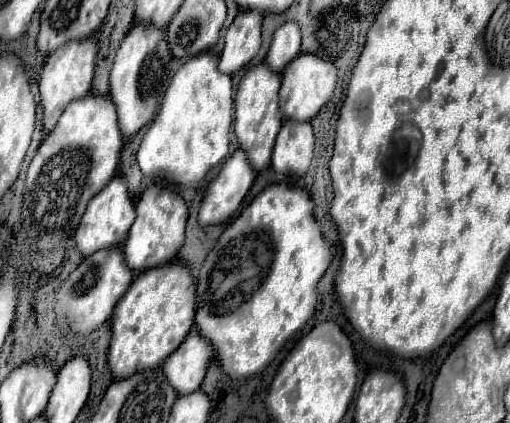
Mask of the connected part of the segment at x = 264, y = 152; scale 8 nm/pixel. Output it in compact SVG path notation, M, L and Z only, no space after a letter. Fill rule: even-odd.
M258 64L250 68L244 78L240 80L238 92L236 92L236 108L234 108L234 134L238 138L238 144L246 150L250 164L256 172L264 170L270 164L272 148L276 134L282 126L282 112L278 104L278 88L280 88L280 74L272 72L266 64Z

